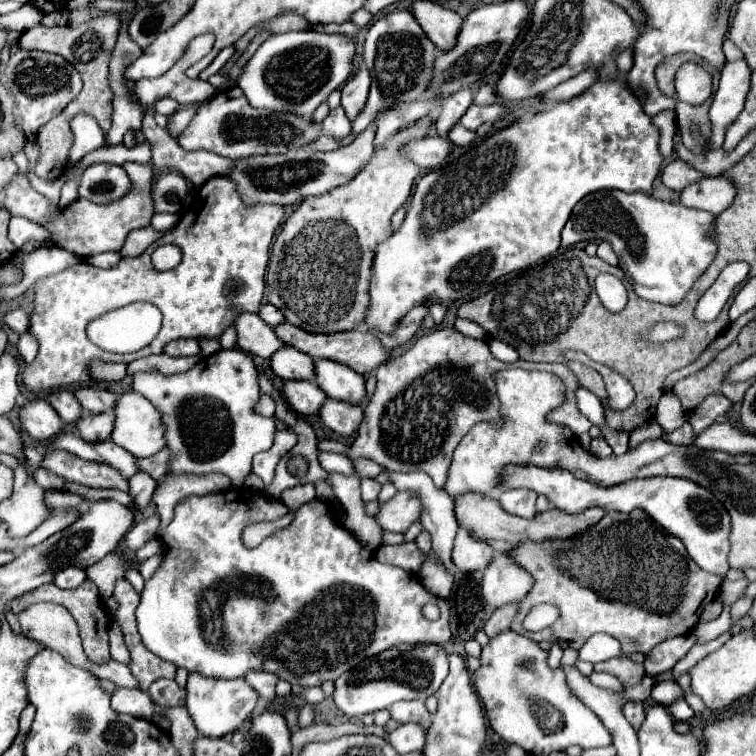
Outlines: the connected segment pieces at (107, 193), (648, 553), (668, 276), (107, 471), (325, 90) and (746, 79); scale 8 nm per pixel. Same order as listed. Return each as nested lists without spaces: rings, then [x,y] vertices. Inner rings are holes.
[[[98,163],[86,169],[80,181],[80,197],[92,203],[112,203],[130,191],[130,179],[124,167]]]
[[[634,509],[632,513],[608,511],[594,527],[574,535],[574,543],[572,539],[546,539],[540,543],[522,541],[508,553],[508,557],[532,575],[534,585],[526,599],[520,601],[518,615],[510,623],[510,629],[532,641],[556,641],[562,649],[580,649],[594,633],[608,633],[620,641],[624,653],[648,653],[654,645],[666,639],[690,633],[698,623],[698,609],[702,601],[708,597],[712,587],[714,591],[720,587],[722,577],[702,571],[688,555],[684,555],[686,549],[682,541],[676,537],[668,539],[668,533],[642,509]],[[538,603],[558,607],[560,617],[554,625],[542,629],[540,633],[528,633],[522,627],[522,621]]]
[[[596,191],[576,203],[562,231],[562,247],[572,247],[580,241],[590,241],[590,235],[598,235],[618,253],[620,267],[632,279],[638,297],[676,305],[716,255],[716,243],[710,239],[712,223],[714,217],[704,211],[658,201],[648,193]]]
[[[66,451],[46,453],[42,467],[64,477],[66,481],[80,483],[90,489],[118,489],[118,491],[130,491],[128,479],[114,467],[84,461],[76,455],[68,455]]]
[[[298,31],[272,35],[260,45],[256,55],[244,67],[238,87],[256,109],[310,117],[334,89],[350,79],[354,55],[356,37],[342,33],[326,35],[316,31]]]
[[[744,59],[726,63],[722,69],[720,85],[714,95],[712,107],[710,107],[710,119],[712,119],[712,143],[710,149],[722,147],[724,143],[724,131],[744,109],[746,95],[750,91],[750,67]]]

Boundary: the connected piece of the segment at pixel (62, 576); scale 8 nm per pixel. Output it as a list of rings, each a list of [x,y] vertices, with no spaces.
[[[70,565],[70,567],[64,567],[62,571],[58,571],[54,575],[52,583],[60,589],[76,589],[80,583],[84,583],[84,579],[86,579],[86,569]]]

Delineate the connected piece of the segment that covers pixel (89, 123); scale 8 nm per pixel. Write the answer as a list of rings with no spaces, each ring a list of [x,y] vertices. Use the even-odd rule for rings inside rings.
[[[78,113],[72,119],[72,135],[74,135],[74,143],[72,149],[68,153],[68,163],[74,165],[78,163],[86,153],[96,151],[100,147],[106,147],[106,133],[100,129],[98,121],[92,119],[86,113]]]

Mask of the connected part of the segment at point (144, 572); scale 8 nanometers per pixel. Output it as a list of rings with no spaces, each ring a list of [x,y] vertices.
[[[154,555],[154,557],[150,557],[148,561],[140,563],[140,565],[138,565],[138,571],[140,571],[140,575],[144,577],[144,581],[148,581],[148,579],[158,571],[160,565],[162,565],[162,557],[160,557],[160,555]]]

